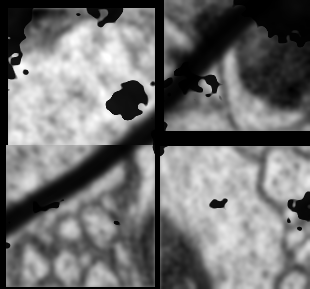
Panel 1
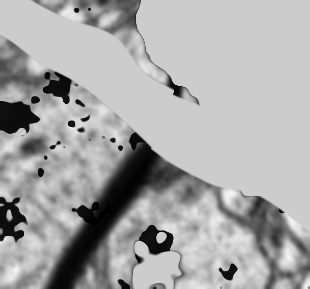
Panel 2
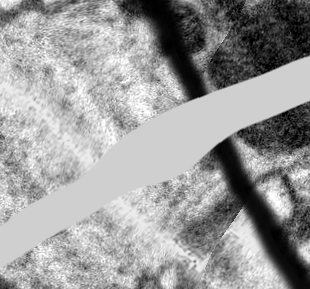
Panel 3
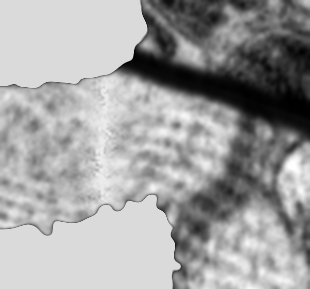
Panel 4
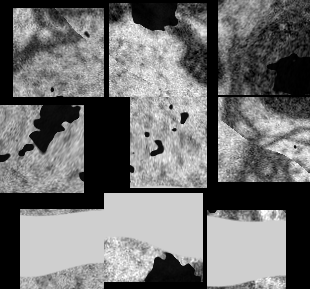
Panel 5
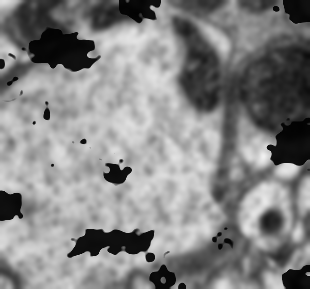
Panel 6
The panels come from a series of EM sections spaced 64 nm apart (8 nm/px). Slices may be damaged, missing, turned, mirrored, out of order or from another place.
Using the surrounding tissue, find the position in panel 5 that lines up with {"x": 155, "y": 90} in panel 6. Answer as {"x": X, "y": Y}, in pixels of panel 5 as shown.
{"x": 164, "y": 71}

